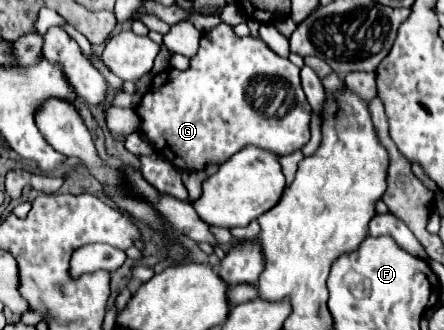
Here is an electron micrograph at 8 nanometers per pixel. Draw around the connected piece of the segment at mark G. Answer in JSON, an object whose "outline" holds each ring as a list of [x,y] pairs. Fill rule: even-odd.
{"outline":[[[220,24],[208,32],[202,34],[202,40],[200,40],[200,50],[198,54],[192,58],[190,62],[190,68],[188,70],[176,70],[176,68],[170,68],[166,72],[160,72],[154,76],[154,82],[152,82],[152,88],[144,94],[140,106],[136,108],[140,120],[142,120],[142,132],[144,136],[150,140],[150,144],[154,146],[156,152],[160,152],[160,156],[166,156],[176,168],[180,170],[204,170],[208,164],[212,162],[224,162],[228,160],[232,154],[236,154],[238,150],[246,148],[248,144],[256,144],[258,148],[262,150],[268,150],[276,156],[286,156],[286,154],[292,154],[300,148],[304,148],[304,144],[310,140],[310,116],[312,116],[312,108],[302,92],[302,86],[300,86],[300,68],[296,68],[288,58],[280,58],[276,56],[262,40],[252,40],[252,38],[238,38],[232,34],[232,26],[228,24]]]}

